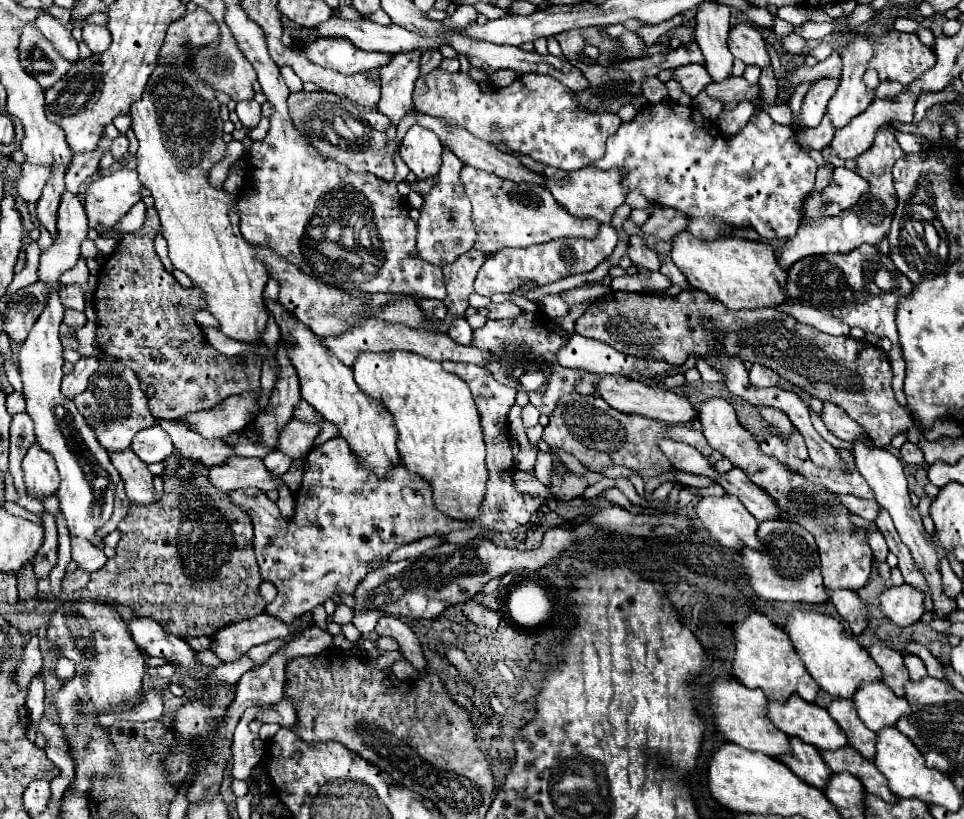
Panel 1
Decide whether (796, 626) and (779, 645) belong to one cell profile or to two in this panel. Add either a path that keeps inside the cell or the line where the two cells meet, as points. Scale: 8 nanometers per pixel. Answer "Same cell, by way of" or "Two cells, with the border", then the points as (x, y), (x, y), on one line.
Two cells, with the border (781, 627), (788, 635), (792, 646), (796, 649), (801, 663), (804, 663), (804, 668), (806, 668), (808, 674), (810, 674), (821, 689)

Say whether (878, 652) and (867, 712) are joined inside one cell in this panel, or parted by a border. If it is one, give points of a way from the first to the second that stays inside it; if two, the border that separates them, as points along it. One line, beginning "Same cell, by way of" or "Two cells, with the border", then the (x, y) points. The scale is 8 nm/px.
Two cells, with the border (881, 681), (881, 683), (885, 684), (885, 687), (891, 688), (892, 692), (894, 692), (896, 696), (905, 697)

